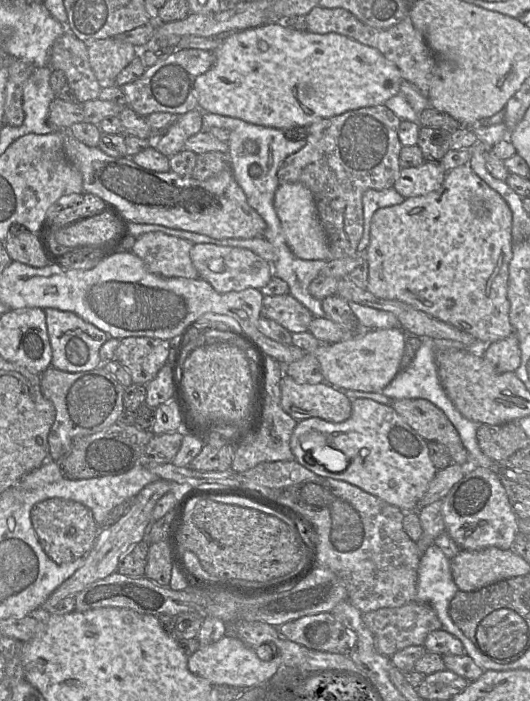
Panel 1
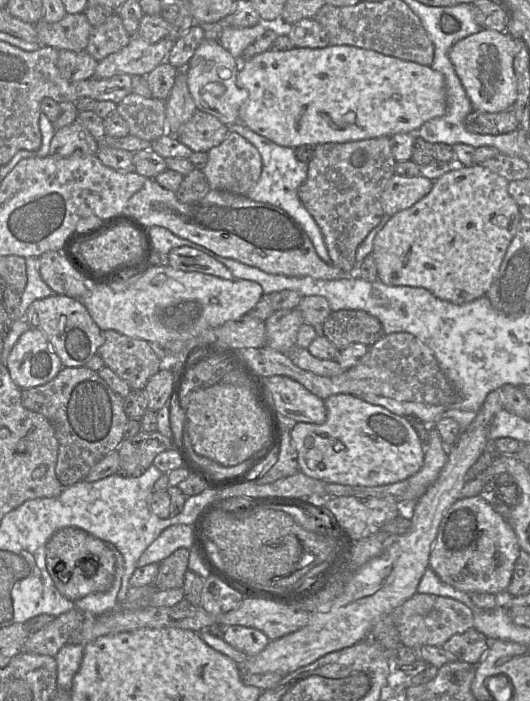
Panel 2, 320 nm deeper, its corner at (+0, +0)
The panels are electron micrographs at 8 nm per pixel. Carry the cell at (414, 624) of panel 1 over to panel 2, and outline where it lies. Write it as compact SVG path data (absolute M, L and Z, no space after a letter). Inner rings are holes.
M415 593L394 611L394 625L404 646L414 649L424 645L442 647L453 635L472 629L474 616L468 606L453 598Z

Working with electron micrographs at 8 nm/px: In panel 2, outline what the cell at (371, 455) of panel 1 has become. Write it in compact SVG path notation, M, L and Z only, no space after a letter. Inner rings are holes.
M349 394L332 395L324 402L327 409L327 419L324 423L298 422L292 425L290 436L297 451L300 472L326 483L382 486L407 480L422 468L424 444L406 417Z

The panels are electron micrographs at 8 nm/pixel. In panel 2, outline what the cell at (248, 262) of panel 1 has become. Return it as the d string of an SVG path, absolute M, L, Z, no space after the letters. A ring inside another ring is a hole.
M187 246L173 248L165 256L166 263L174 269L199 272L225 280L234 280L231 271L209 255Z

